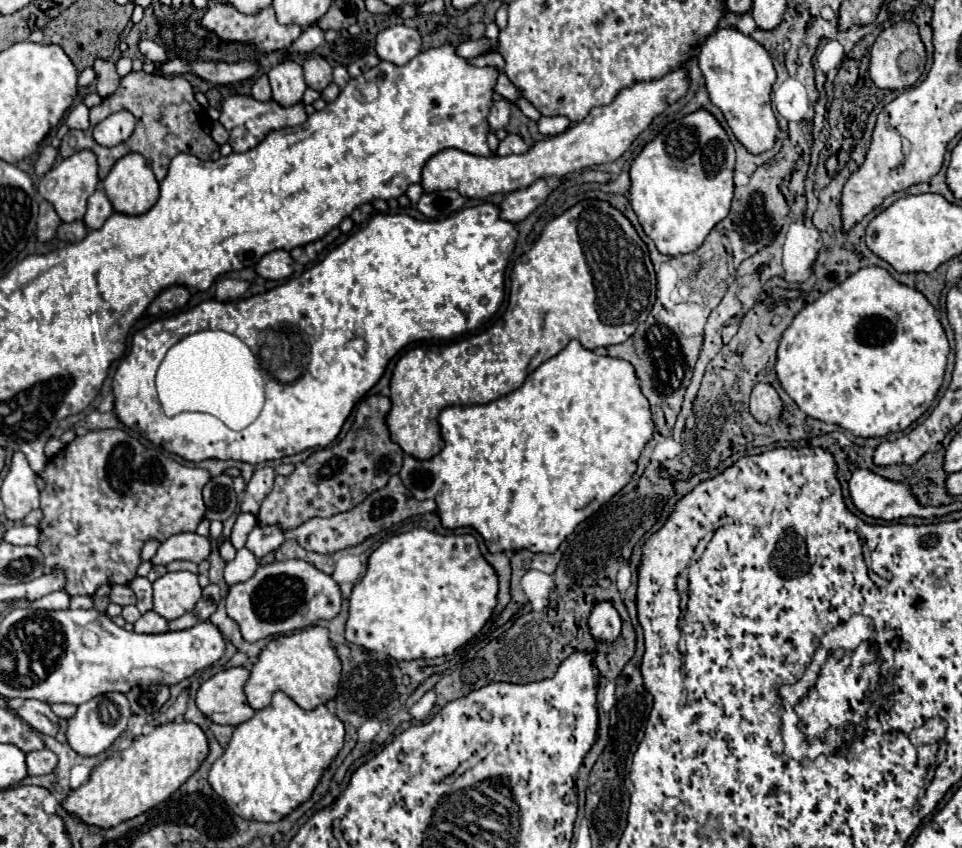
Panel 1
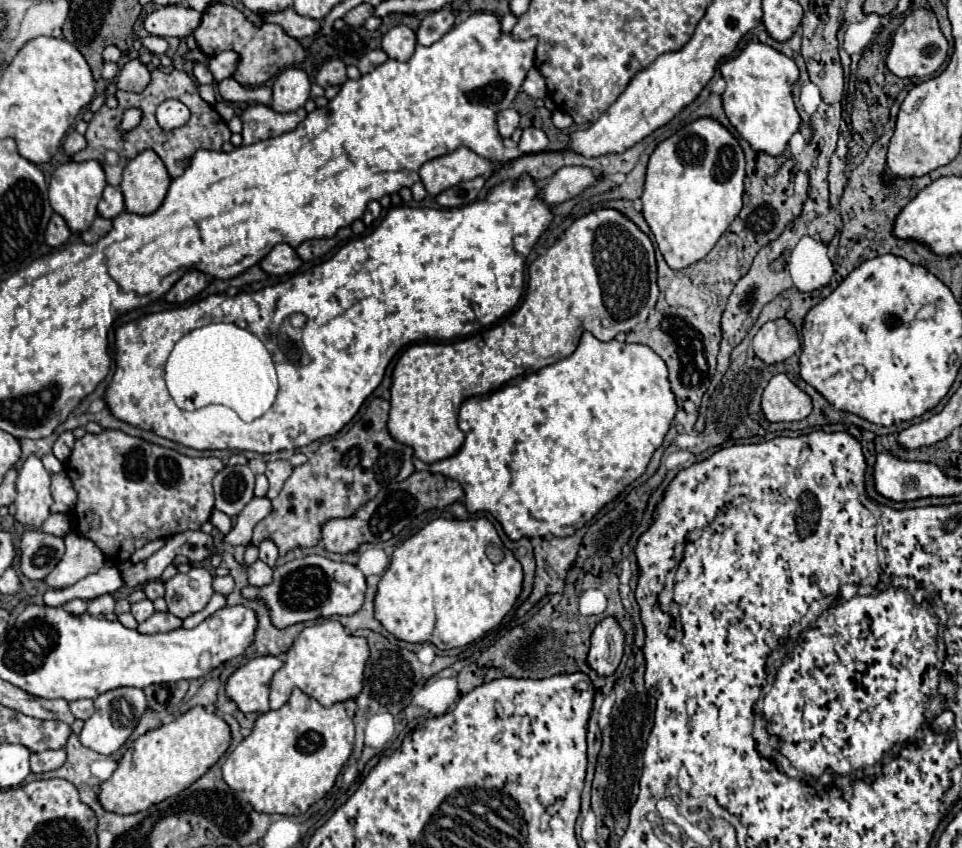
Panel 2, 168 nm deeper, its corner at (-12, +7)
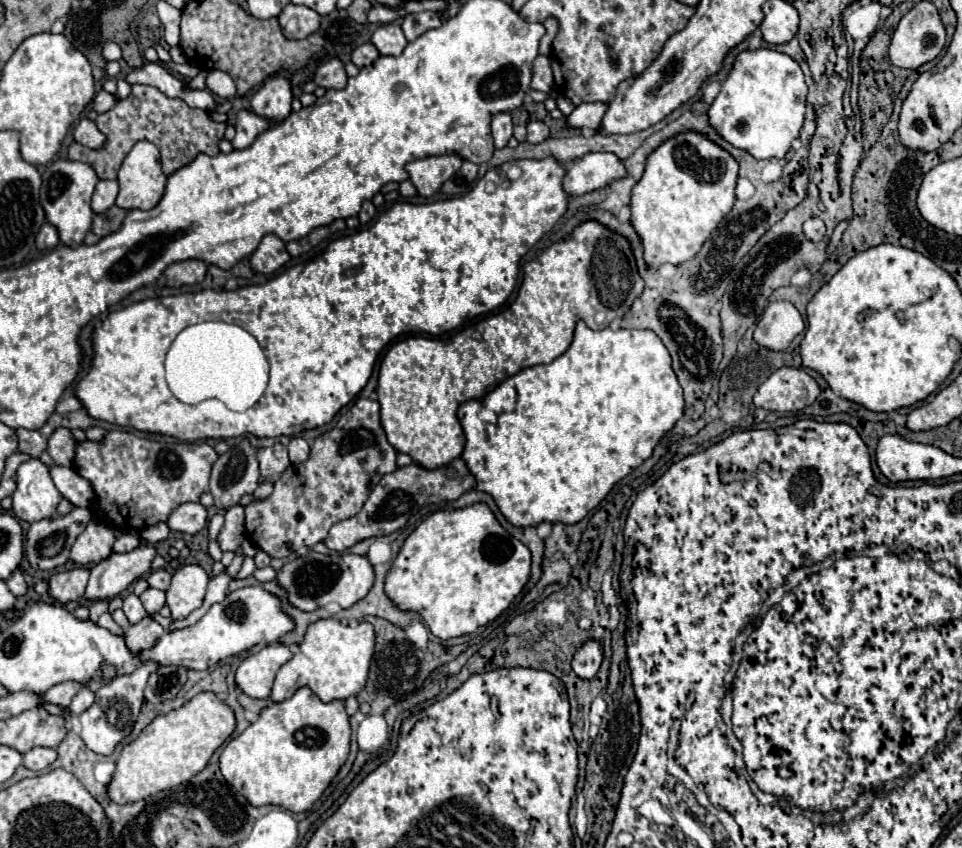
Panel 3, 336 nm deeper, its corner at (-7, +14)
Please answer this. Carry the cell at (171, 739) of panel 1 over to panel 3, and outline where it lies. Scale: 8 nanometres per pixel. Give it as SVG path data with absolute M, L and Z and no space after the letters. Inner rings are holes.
M202 692L178 710L158 716L138 734L136 740L122 748L116 772L106 786L108 798L116 804L130 804L190 780L208 764L214 750L218 750L234 732L234 726L234 712L212 692Z

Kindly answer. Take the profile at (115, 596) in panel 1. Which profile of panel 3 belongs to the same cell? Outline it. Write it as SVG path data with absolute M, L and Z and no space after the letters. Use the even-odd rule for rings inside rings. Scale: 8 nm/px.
M154 570L146 576L146 582L152 586L152 588L158 588L158 590L166 590L170 586L170 578L172 574L168 570Z

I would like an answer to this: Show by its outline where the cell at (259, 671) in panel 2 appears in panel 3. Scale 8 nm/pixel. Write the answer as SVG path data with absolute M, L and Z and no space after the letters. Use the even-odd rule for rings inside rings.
M272 644L272 646L266 646L262 648L258 654L252 654L248 656L236 670L236 686L250 698L268 698L270 696L270 690L272 690L272 682L274 682L274 676L276 672L280 670L280 666L284 662L288 662L288 658L292 658L292 650L282 646L282 644Z

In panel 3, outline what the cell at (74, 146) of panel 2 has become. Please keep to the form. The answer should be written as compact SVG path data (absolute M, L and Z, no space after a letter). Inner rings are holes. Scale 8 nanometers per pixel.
M82 118L82 120L76 124L72 136L74 136L74 140L76 140L78 144L88 146L88 148L100 148L100 146L106 142L106 138L104 138L104 136L100 134L100 130L96 128L96 124L94 124L92 120L88 120L88 118Z

